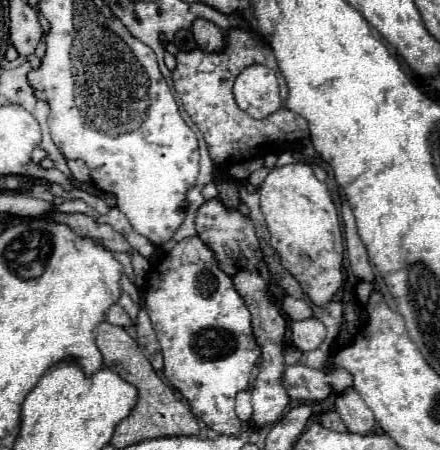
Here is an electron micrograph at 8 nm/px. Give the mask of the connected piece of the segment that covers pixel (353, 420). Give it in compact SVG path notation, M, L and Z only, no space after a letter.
M346 388L342 394L338 394L334 406L350 432L372 432L376 426L372 410L364 404L354 388Z

